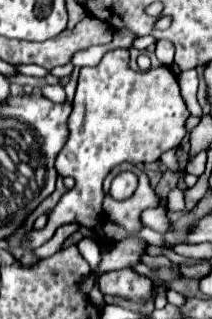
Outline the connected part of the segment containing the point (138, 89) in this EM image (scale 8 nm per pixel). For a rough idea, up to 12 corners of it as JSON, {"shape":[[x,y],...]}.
{"shape":[[126,47],[78,77],[56,161],[76,185],[36,249],[64,223],[94,229],[102,181],[156,161],[190,113],[168,67],[132,71]]}

